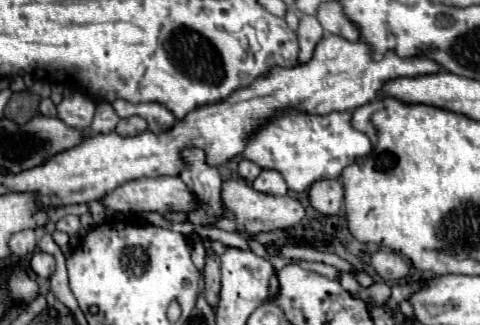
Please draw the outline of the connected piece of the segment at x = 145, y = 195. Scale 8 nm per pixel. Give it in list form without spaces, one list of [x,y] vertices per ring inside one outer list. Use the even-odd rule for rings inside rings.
[[[154,177],[154,179],[136,179],[136,181],[128,181],[124,183],[120,189],[114,189],[112,193],[108,193],[102,203],[112,209],[112,211],[120,211],[120,213],[138,213],[138,211],[156,211],[160,215],[166,213],[192,213],[194,209],[198,209],[202,203],[198,201],[198,197],[186,187],[186,183],[180,177]]]

